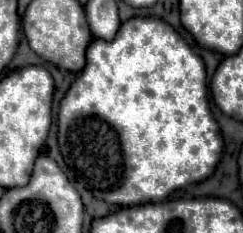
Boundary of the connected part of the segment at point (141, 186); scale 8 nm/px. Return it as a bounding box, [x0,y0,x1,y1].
[58,17,222,205]

